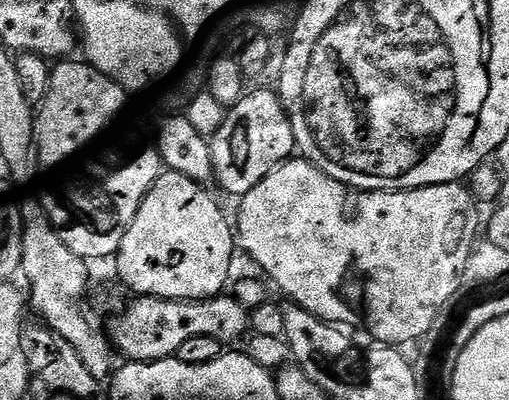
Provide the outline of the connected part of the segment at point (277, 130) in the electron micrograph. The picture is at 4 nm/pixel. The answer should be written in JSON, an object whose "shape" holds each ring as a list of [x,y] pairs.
{"shape":[[[249,90],[244,98],[239,99],[237,103],[225,114],[224,124],[218,129],[216,135],[211,136],[212,160],[214,161],[215,182],[220,183],[224,191],[229,191],[235,197],[243,197],[254,189],[267,177],[275,167],[282,163],[287,163],[293,158],[296,151],[296,138],[294,129],[288,120],[288,114],[284,111],[284,105],[280,101],[279,94],[272,91],[252,91]]]}

